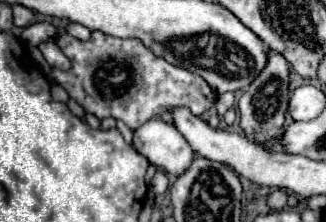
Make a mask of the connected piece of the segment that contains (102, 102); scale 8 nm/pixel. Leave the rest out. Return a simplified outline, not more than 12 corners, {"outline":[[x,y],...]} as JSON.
{"outline":[[92,31],[56,45],[52,77],[98,119],[134,131],[168,109],[202,115],[200,75],[140,39]]}

